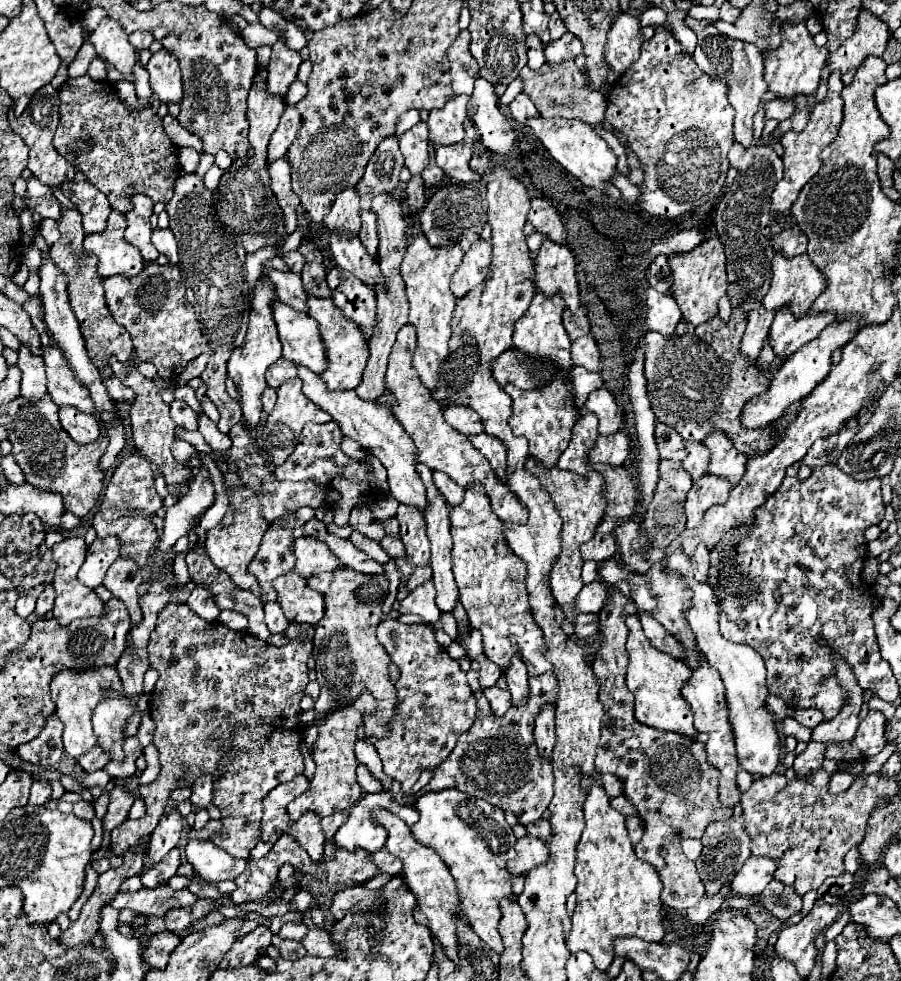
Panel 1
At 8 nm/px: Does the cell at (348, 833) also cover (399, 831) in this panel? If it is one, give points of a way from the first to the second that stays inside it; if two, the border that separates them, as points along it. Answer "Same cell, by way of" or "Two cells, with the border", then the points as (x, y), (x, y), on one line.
Two cells, with the border (384, 848), (386, 830), (383, 827), (378, 827), (370, 819), (370, 809), (381, 807), (389, 810), (389, 812), (398, 816), (410, 827)

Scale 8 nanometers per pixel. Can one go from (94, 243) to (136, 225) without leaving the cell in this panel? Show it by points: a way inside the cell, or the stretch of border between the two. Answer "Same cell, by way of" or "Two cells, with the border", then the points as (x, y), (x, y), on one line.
Two cells, with the border (124, 213), (126, 220), (125, 240), (135, 248), (138, 248), (138, 251), (144, 258), (144, 263), (146, 263)

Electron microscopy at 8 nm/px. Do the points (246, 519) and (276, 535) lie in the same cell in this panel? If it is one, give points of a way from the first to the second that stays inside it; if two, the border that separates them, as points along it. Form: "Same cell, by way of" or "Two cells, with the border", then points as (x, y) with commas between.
Two cells, with the border (249, 566), (250, 561), (253, 561), (253, 558), (257, 555), (258, 549), (261, 545), (261, 540), (263, 539), (265, 532), (269, 529), (270, 523)

